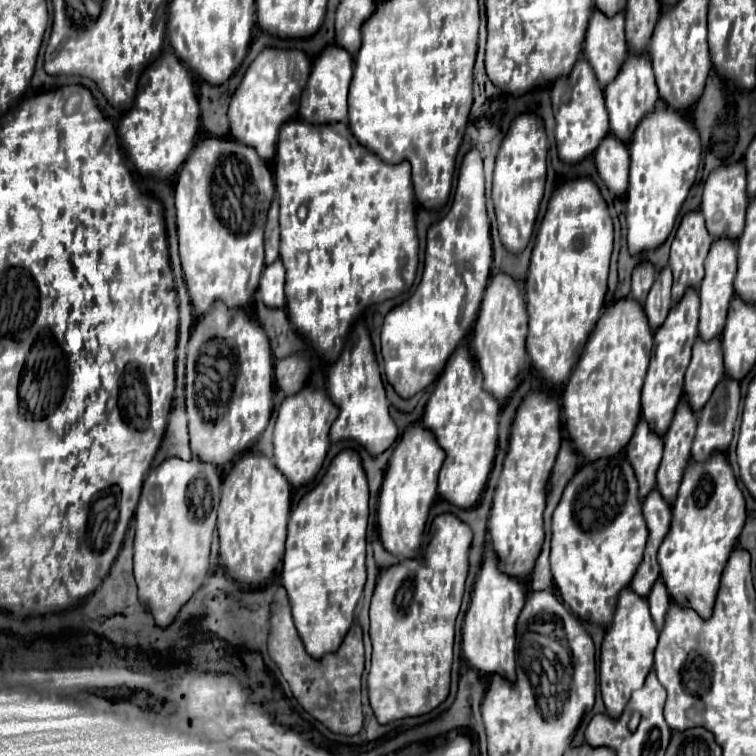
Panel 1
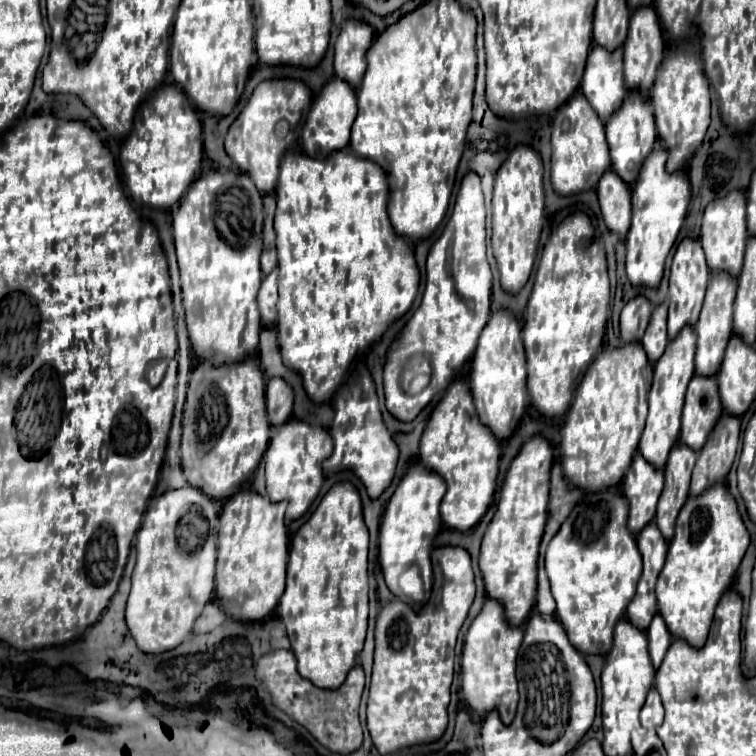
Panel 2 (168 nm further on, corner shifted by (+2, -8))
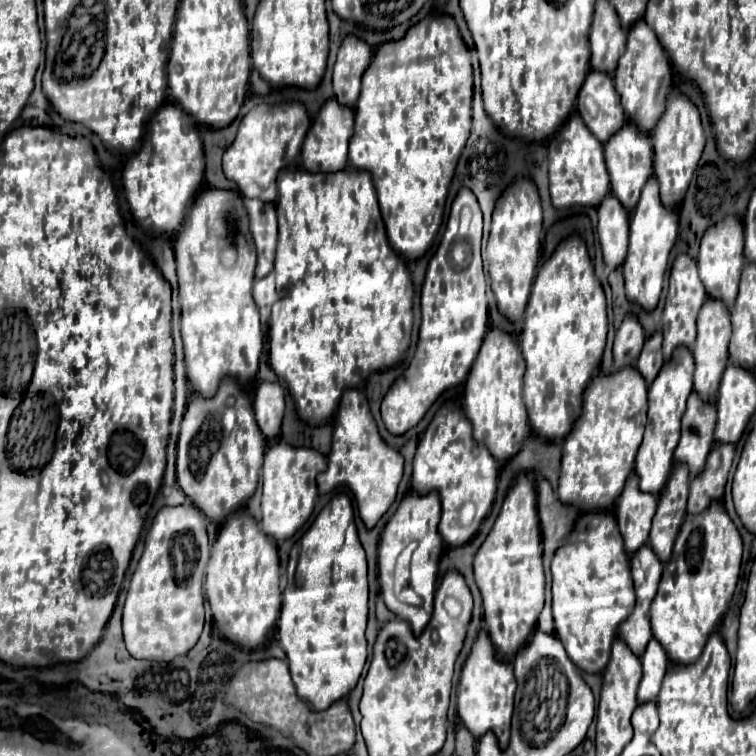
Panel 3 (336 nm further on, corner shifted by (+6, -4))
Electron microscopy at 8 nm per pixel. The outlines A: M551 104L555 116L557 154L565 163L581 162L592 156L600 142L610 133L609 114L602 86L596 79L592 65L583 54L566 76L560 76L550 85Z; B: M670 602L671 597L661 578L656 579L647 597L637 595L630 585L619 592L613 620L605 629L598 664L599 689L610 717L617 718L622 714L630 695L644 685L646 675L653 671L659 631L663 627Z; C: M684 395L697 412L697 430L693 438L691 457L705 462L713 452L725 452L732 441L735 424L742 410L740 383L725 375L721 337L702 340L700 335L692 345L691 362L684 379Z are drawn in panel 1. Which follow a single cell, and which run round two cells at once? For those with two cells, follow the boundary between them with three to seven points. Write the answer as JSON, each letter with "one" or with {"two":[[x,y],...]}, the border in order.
{"A":"one","B":{"two":[[647,597],[651,618],[659,630]]},"C":{"two":[[724,374],[711,391],[709,398],[699,410],[699,413]]}}

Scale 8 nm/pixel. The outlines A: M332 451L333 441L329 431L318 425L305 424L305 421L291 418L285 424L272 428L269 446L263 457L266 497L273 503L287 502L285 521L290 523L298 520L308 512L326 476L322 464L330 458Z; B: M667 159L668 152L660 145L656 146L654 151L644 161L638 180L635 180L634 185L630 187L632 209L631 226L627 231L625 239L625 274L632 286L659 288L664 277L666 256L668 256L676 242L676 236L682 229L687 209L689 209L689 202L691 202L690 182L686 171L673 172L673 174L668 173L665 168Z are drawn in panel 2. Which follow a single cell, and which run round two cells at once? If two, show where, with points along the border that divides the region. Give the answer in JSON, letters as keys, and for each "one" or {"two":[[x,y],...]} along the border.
{"A":"one","B":"one"}

